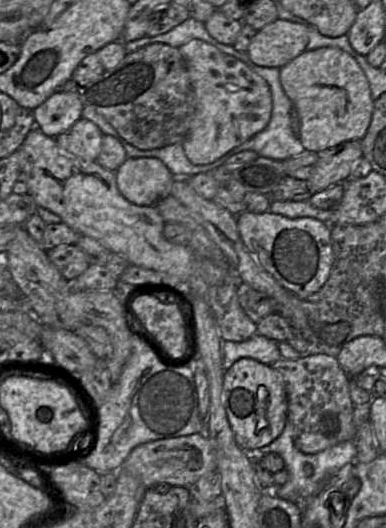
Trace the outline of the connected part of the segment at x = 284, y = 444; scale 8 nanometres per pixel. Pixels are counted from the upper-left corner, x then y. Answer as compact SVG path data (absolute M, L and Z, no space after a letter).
M287 420L283 432L272 443L254 451L245 452L251 456L251 459L262 458L270 452L278 453L284 460L285 469L289 473L289 479L275 491L275 495L296 504L303 504L322 491L323 485L332 477L336 477L343 466L356 460L357 447L355 441L348 440L316 454L305 454L295 446L292 422Z

